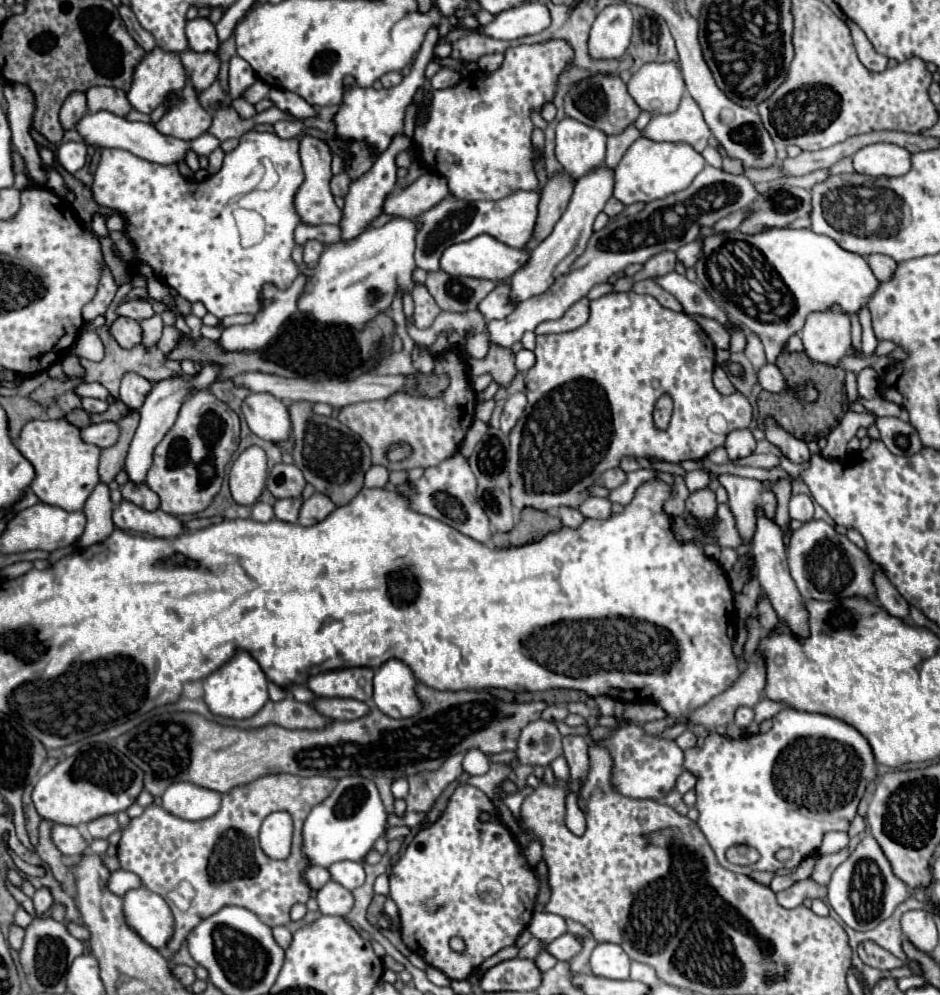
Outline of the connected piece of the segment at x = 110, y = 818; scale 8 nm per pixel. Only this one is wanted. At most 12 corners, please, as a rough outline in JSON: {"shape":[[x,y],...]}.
{"shape":[[106,815],[88,823],[94,839],[108,839],[118,831],[116,815]]}

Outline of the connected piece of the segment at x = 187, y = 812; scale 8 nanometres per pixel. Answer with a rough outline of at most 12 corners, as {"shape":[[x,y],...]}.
{"shape":[[172,783],[162,809],[200,821],[220,809],[220,793]]}

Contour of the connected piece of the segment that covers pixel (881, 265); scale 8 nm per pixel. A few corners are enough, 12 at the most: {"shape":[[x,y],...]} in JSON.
{"shape":[[870,255],[868,265],[878,281],[890,281],[898,263]]}

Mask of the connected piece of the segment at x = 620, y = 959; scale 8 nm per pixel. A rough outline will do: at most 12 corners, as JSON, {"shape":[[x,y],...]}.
{"shape":[[596,947],[590,969],[598,977],[628,979],[630,957],[622,947]]}

